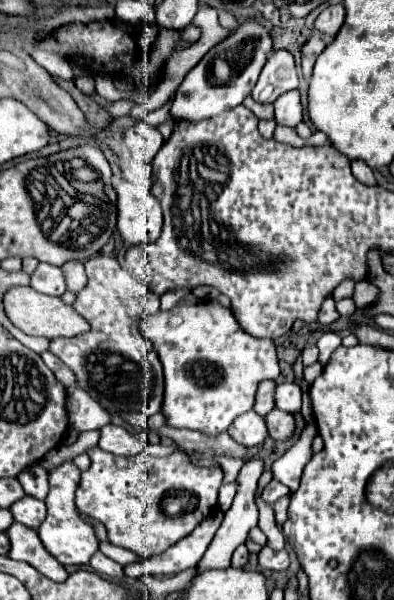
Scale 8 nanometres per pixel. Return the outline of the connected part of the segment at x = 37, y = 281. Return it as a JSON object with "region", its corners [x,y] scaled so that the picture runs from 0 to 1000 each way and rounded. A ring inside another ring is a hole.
{"region":[[[96,440],[91,453],[81,457],[81,470],[76,477],[107,490],[127,490],[127,493],[157,493],[168,487],[168,467],[152,447],[132,443],[132,440]]]}

